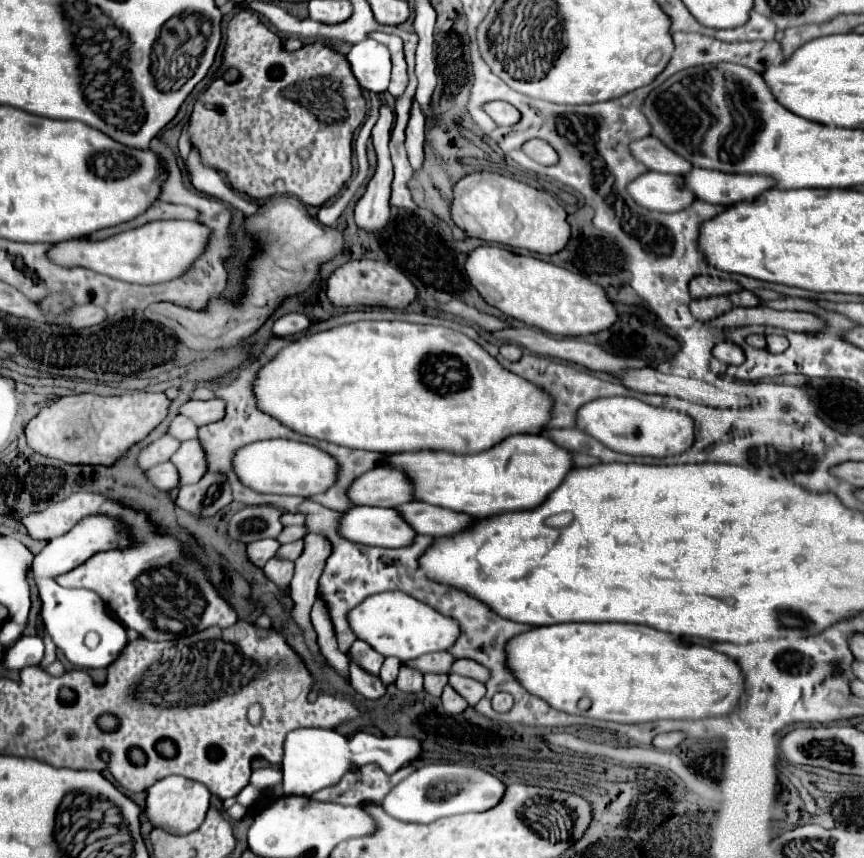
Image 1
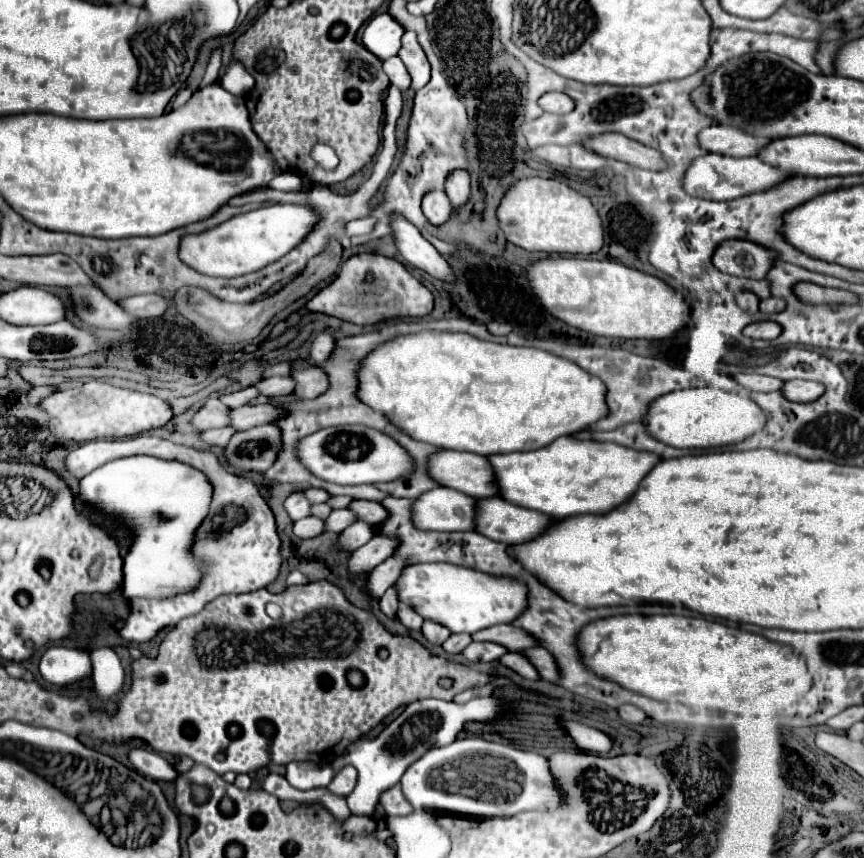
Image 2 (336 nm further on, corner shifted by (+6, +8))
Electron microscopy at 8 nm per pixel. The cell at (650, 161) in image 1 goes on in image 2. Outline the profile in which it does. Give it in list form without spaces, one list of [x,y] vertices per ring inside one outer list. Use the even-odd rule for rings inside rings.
[[[711,125],[697,133],[697,143],[707,153],[749,157],[755,155],[763,147],[763,143],[767,143],[767,139],[753,139],[751,135],[741,135],[741,131],[733,131],[733,127]]]

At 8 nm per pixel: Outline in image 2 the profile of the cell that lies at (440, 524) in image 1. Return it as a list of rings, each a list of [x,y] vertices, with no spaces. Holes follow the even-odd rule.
[[[501,497],[477,499],[475,531],[507,545],[525,543],[535,539],[551,523],[551,517],[517,507]]]

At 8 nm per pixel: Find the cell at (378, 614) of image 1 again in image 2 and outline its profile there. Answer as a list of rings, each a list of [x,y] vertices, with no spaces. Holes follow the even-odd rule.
[[[449,563],[405,567],[393,587],[401,603],[411,605],[415,597],[419,597],[419,615],[447,627],[451,633],[475,633],[497,623],[511,623],[527,607],[527,591],[521,581],[489,577],[485,573],[467,567],[453,567]]]

